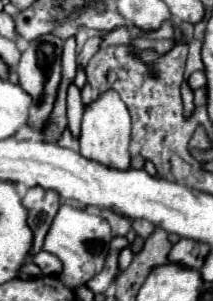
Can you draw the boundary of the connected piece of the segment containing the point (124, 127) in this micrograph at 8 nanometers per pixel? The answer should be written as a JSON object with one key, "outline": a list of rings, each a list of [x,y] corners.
{"outline":[[[107,91],[99,95],[89,107],[85,107],[83,127],[79,137],[81,155],[91,161],[99,161],[101,165],[107,165],[111,169],[129,169],[129,163],[131,163],[129,133],[131,133],[131,117],[125,103],[115,91]]]}

